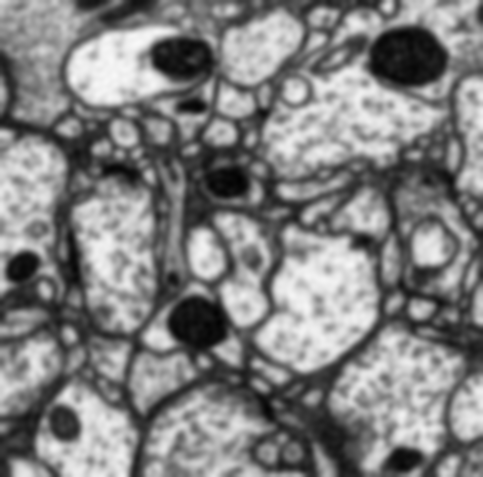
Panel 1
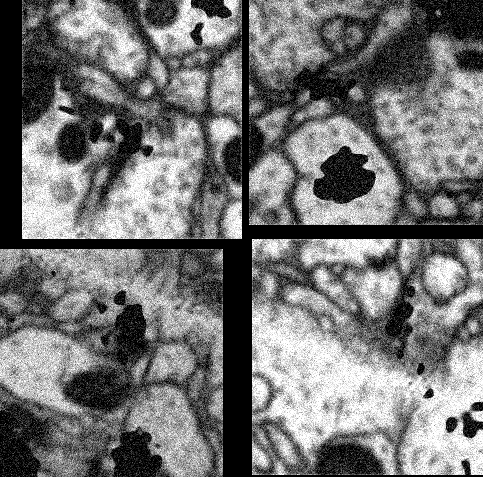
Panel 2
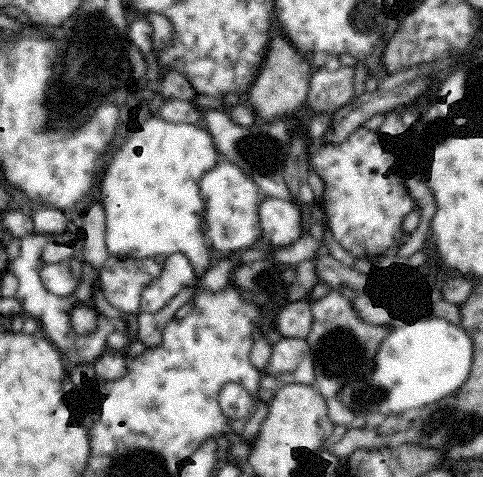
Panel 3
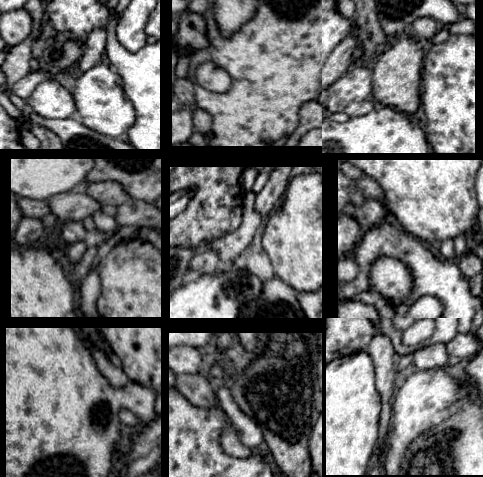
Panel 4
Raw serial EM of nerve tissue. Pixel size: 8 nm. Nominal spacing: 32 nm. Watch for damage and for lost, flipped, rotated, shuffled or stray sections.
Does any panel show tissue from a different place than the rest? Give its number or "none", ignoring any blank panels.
none

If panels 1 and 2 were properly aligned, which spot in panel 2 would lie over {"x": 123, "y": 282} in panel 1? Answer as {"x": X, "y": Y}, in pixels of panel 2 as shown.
{"x": 171, "y": 166}

